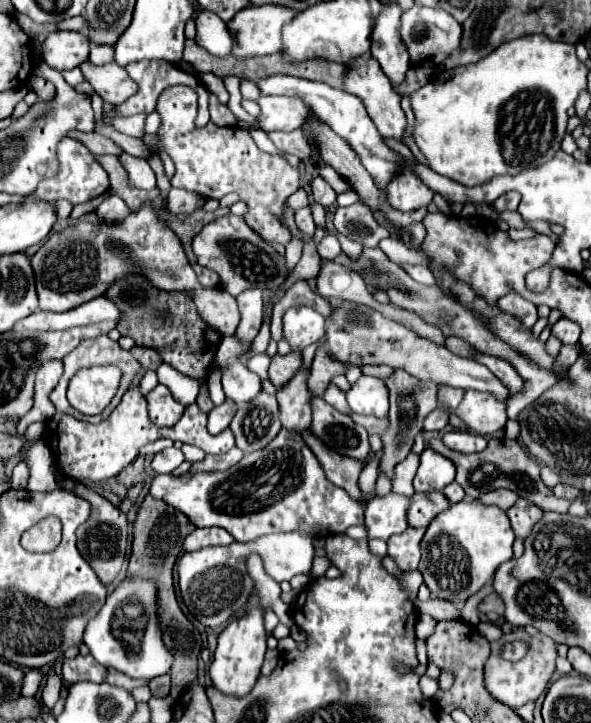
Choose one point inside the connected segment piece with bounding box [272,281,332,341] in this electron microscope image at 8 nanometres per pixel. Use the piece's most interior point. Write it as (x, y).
(299, 294)

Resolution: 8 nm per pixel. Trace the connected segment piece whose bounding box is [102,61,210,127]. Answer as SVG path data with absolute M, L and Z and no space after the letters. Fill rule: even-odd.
M138 61L138 63L126 65L124 69L126 69L128 75L138 83L138 91L136 91L132 97L128 97L126 103L114 107L106 117L102 117L102 121L104 121L106 125L112 125L112 119L114 119L114 117L128 117L128 115L136 115L136 113L152 113L154 107L156 107L158 95L160 95L166 87L170 87L170 85L188 85L188 87L192 87L194 91L198 91L198 115L196 115L196 123L198 123L198 127L204 127L204 125L210 121L210 113L208 113L208 91L206 91L204 83L202 83L196 75L190 75L190 73L186 73L186 71L182 71L182 69L178 69L176 65L166 63L166 61Z

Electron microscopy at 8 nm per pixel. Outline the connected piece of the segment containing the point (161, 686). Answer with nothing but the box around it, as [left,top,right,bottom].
[148,675,170,697]

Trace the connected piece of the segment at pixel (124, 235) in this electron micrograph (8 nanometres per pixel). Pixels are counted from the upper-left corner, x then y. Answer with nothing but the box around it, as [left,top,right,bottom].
[30,203,240,335]

